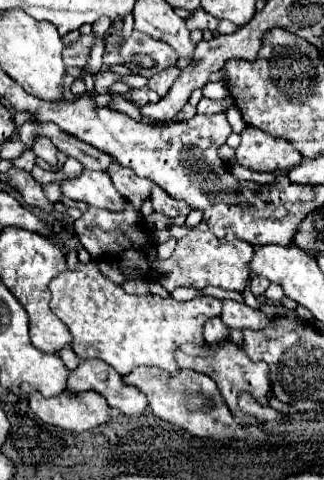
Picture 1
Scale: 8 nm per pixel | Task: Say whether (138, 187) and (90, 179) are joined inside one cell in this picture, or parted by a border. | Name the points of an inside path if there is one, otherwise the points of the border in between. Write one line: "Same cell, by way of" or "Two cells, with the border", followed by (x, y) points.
Two cells, with the border (107, 171), (117, 192), (120, 192), (124, 199)

